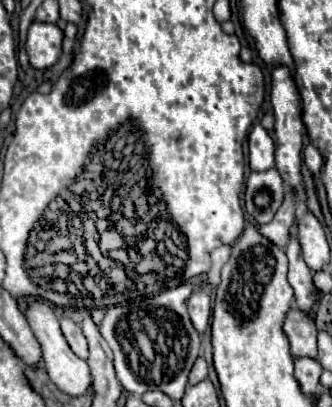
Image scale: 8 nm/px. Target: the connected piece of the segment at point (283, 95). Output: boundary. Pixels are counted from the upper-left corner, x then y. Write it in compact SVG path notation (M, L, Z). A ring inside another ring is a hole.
M274 68L272 70L272 106L276 114L276 168L286 186L298 192L302 176L300 176L300 162L302 162L302 100L298 88L294 84L290 68Z

